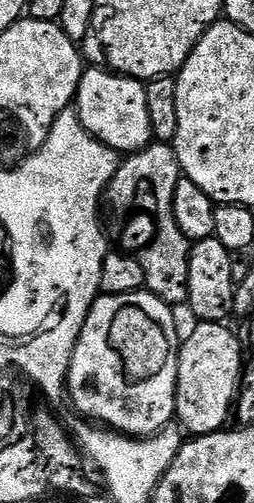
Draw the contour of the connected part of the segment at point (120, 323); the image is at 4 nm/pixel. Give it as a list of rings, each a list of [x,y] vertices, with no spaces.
[[[149,291],[96,298],[74,347],[66,382],[71,408],[81,418],[137,439],[152,437],[173,424],[182,333],[176,330],[176,317],[172,313],[175,313],[173,306]]]

